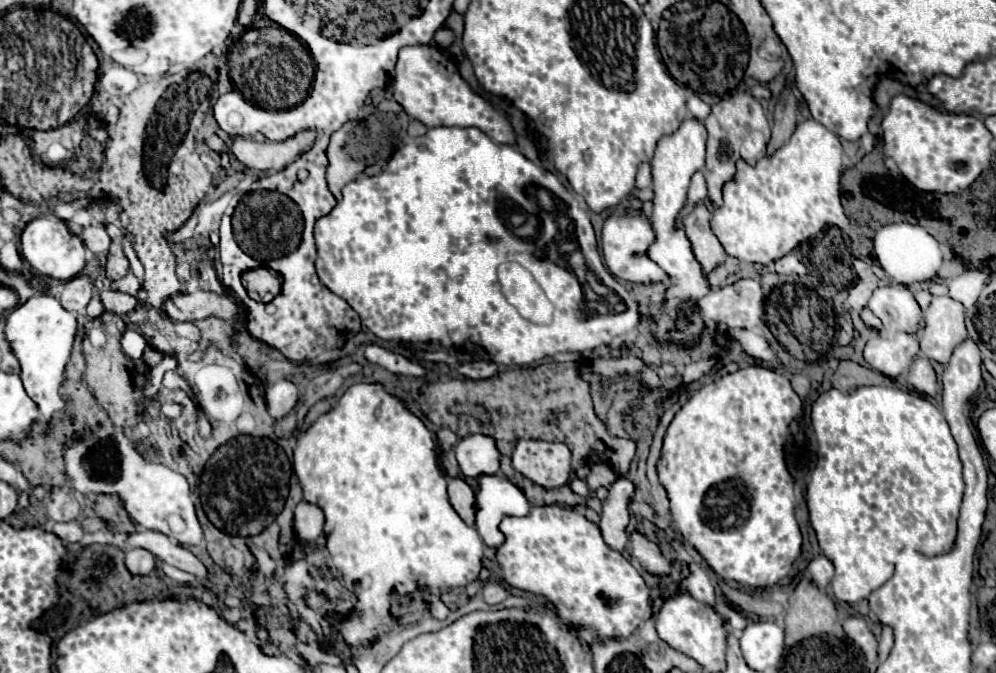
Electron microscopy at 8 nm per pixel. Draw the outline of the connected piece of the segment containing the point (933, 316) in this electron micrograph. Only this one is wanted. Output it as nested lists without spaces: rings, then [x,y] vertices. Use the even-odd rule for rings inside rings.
[[[933,296],[925,310],[925,330],[919,336],[921,354],[945,366],[961,340],[967,340],[963,306],[949,296]]]

